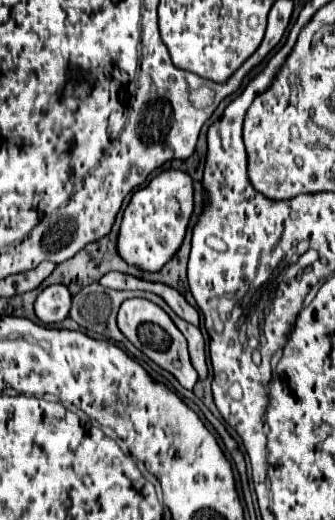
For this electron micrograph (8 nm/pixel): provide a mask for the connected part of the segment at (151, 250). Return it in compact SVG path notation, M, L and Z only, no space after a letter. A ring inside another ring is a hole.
M179 169L161 171L143 189L135 191L129 205L125 207L119 235L117 235L117 255L127 265L133 265L133 267L137 267L141 271L149 271L149 273L159 271L167 261L173 259L173 255L181 255L181 259L185 259L185 263L188 263L193 228L204 206L205 195L202 195L202 192L201 199L197 199L197 191L194 191L193 208L191 175L185 171L179 171ZM187 237L189 237L189 245L183 247ZM161 239L165 239L165 245L159 243Z

